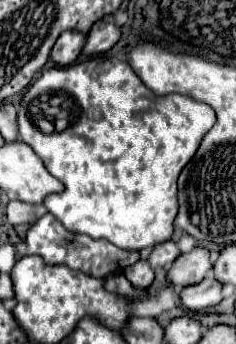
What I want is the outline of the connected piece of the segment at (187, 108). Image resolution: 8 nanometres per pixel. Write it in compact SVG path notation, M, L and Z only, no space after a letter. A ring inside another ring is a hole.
M102 56L82 60L72 66L42 70L24 92L18 110L18 132L22 132L20 140L32 146L46 170L66 186L64 192L48 194L44 198L48 212L56 216L68 232L88 234L96 240L104 238L126 250L142 250L172 238L172 222L178 212L178 174L190 162L202 136L214 126L214 122L216 114L208 104L182 94L156 96L124 60ZM54 110L64 110L64 114L68 114L68 126L62 132L44 134L34 124L34 118L38 114L46 116L46 112Z

